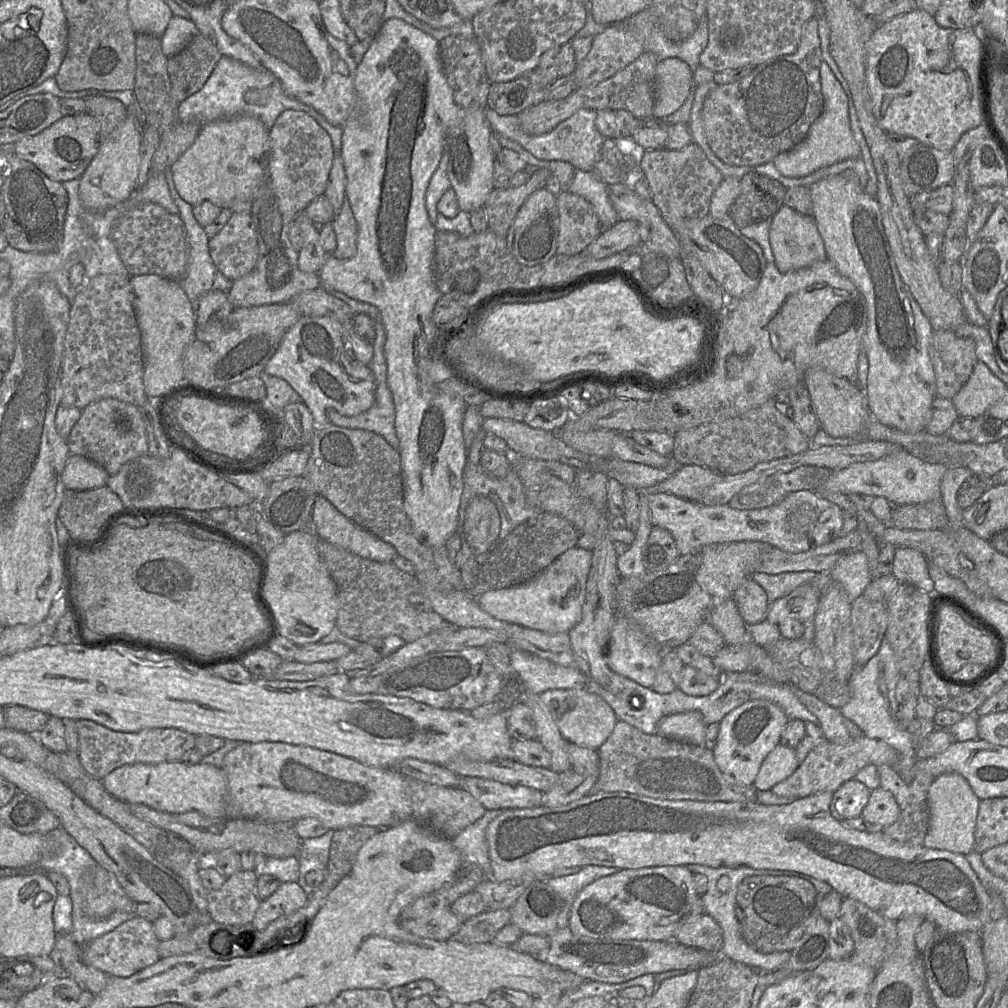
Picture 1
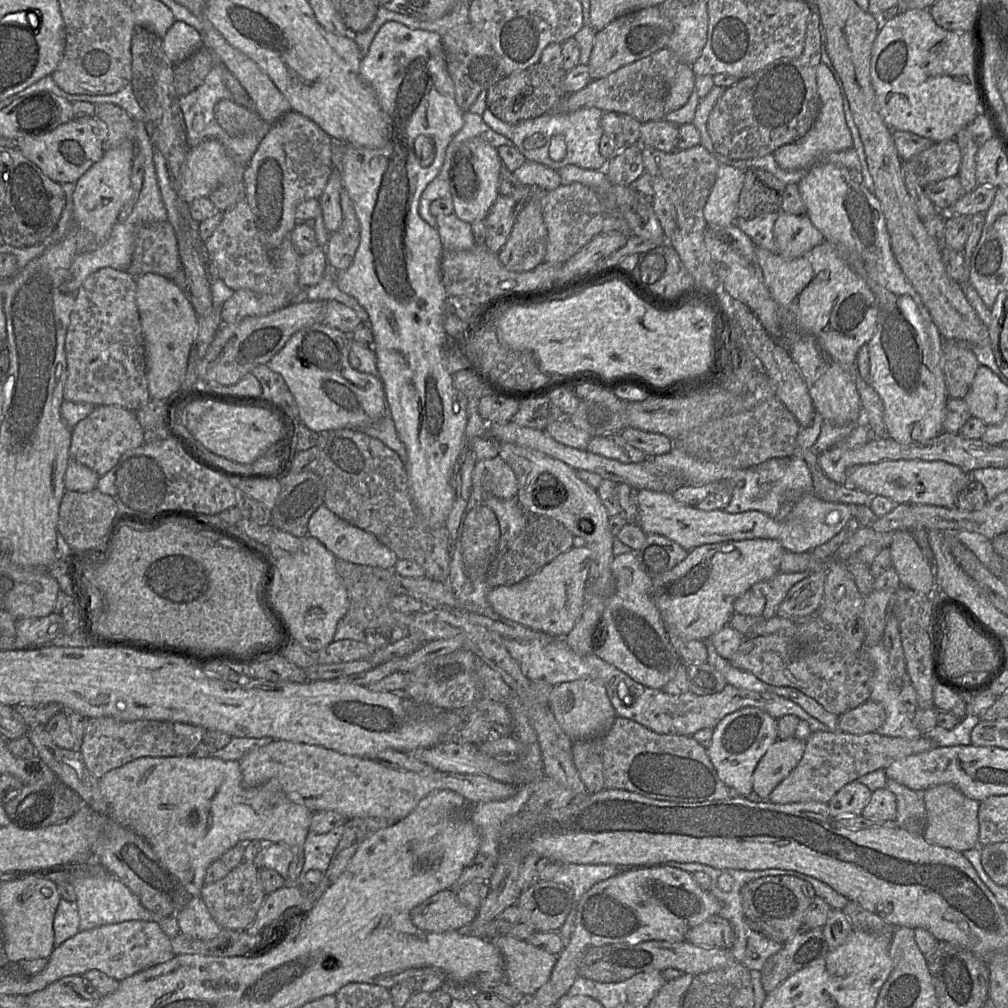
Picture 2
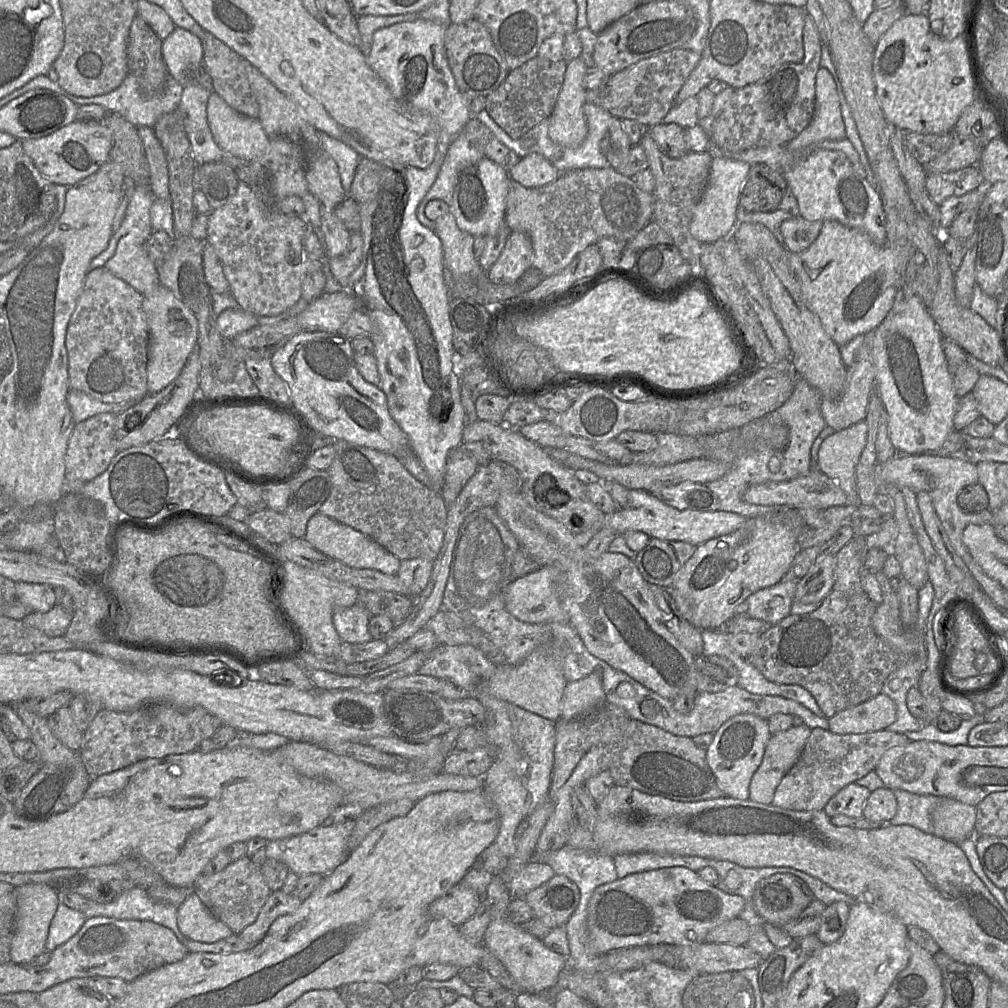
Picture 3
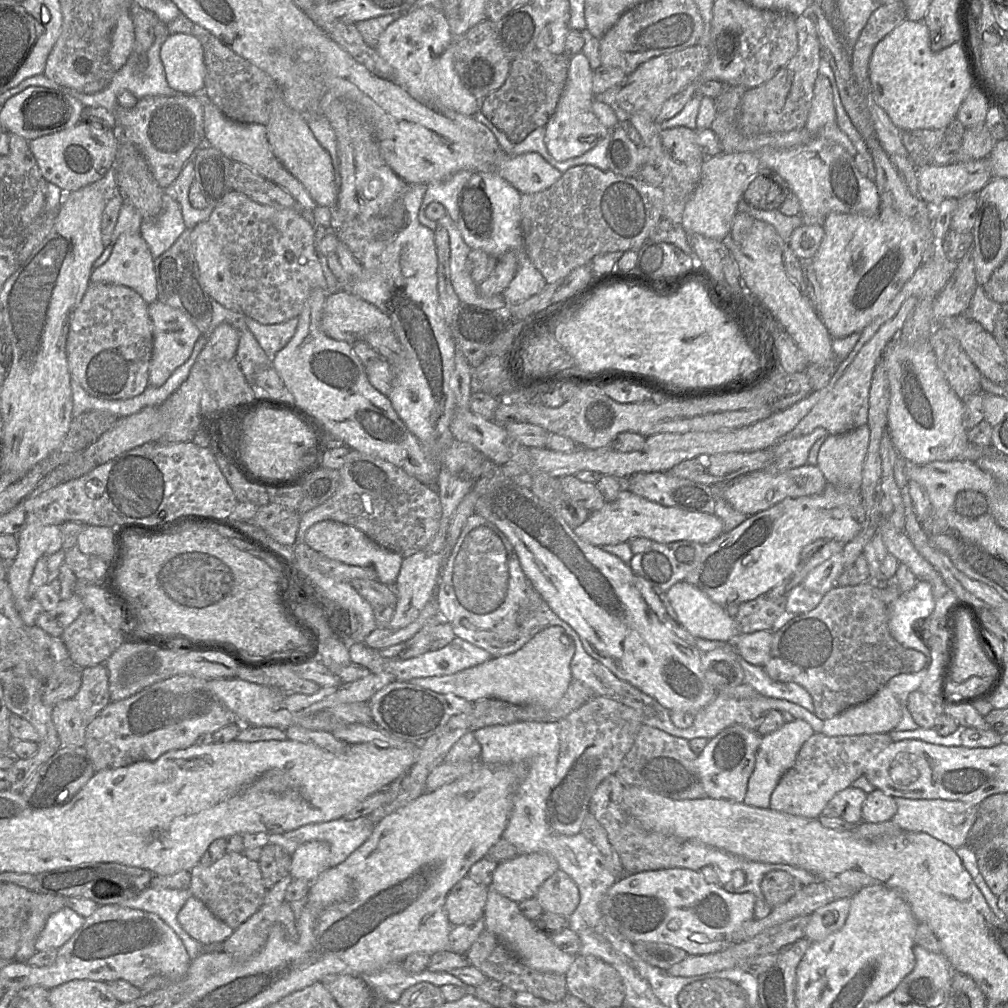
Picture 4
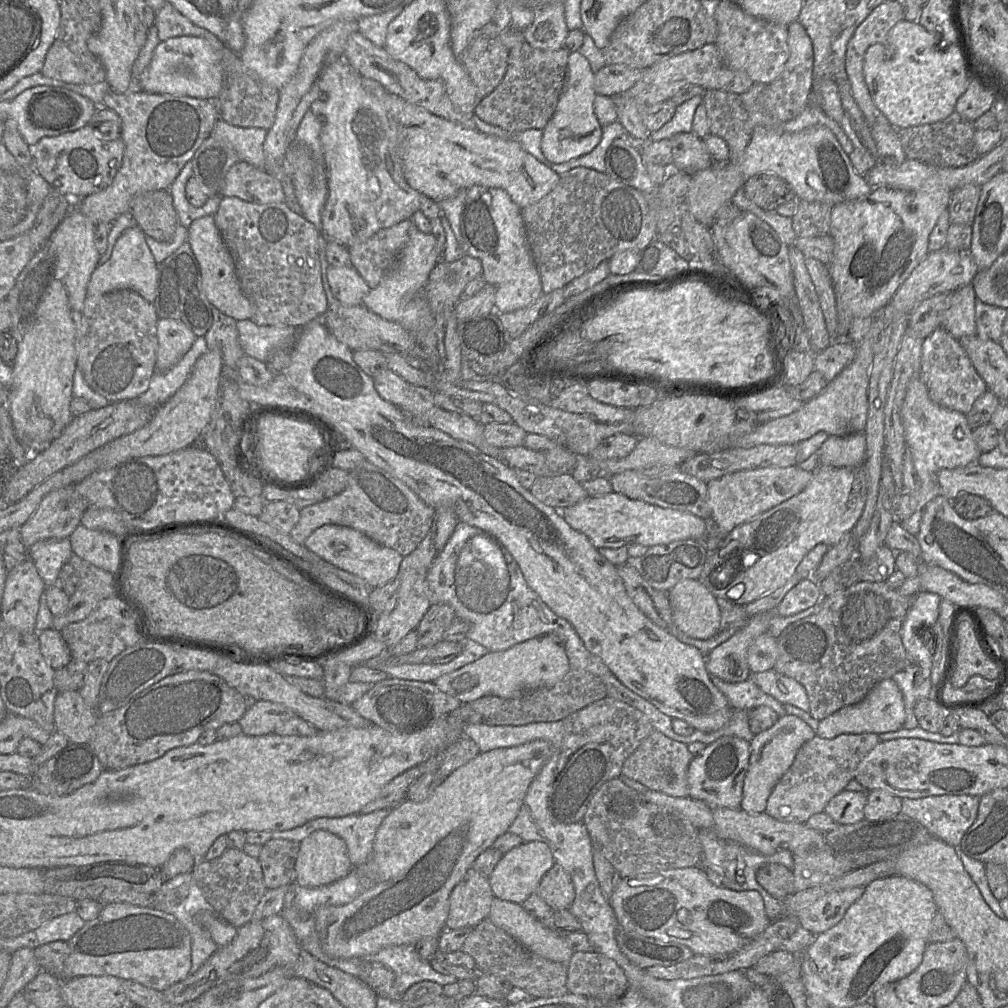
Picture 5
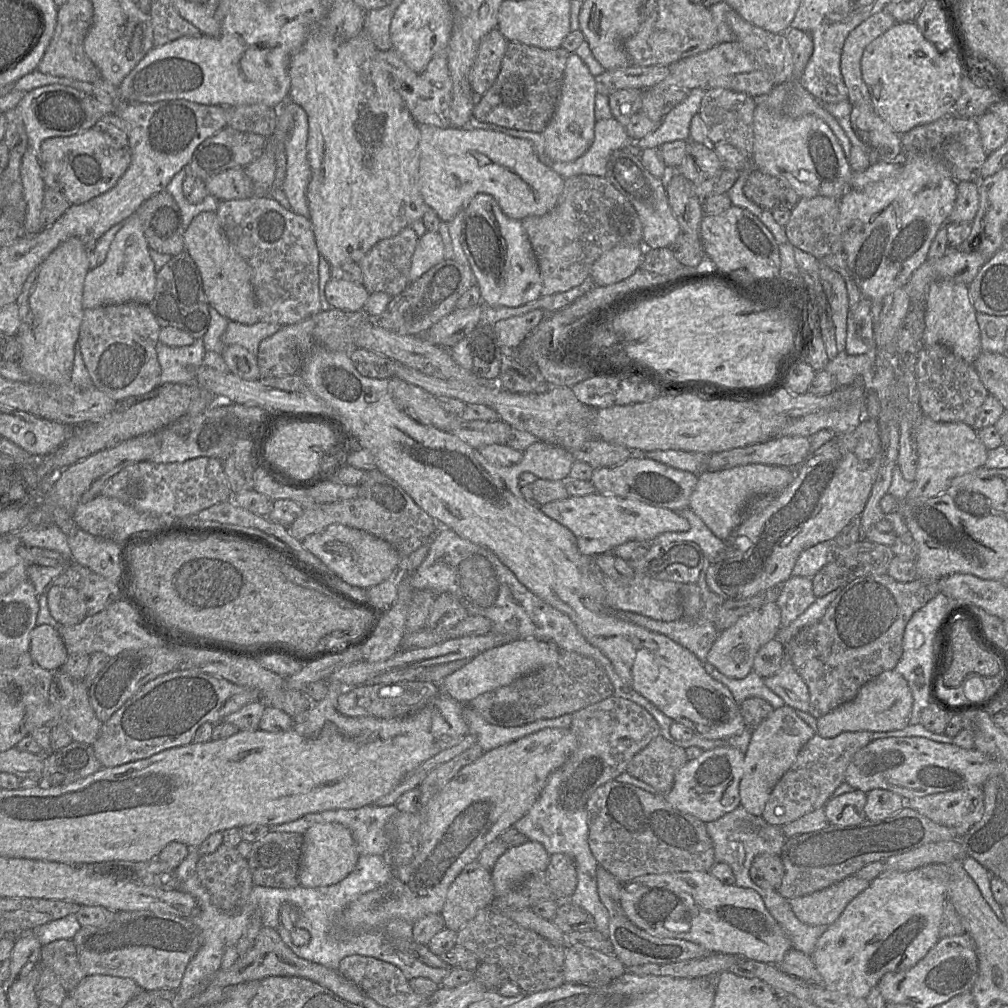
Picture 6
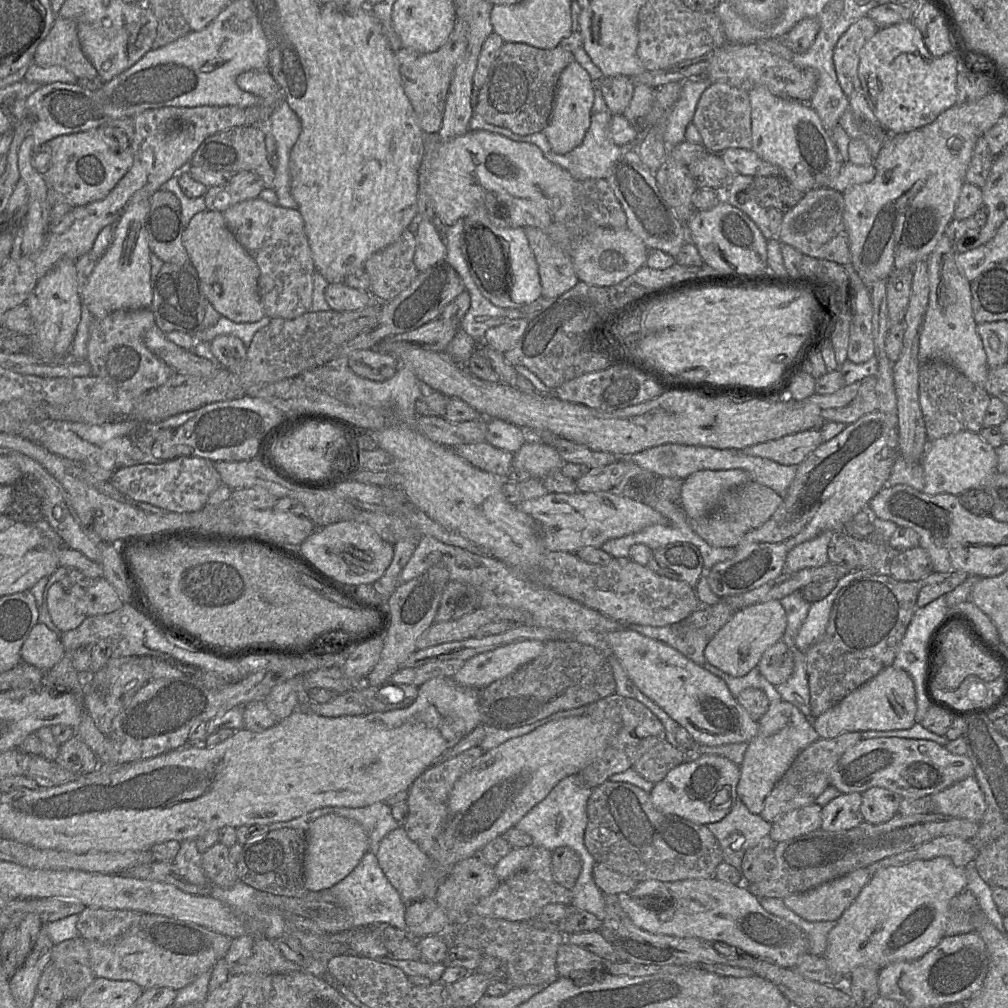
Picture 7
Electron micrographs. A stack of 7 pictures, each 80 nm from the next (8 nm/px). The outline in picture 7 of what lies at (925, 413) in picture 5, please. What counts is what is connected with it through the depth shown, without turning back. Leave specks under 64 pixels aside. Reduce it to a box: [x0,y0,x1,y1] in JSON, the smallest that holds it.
[921,431,998,496]

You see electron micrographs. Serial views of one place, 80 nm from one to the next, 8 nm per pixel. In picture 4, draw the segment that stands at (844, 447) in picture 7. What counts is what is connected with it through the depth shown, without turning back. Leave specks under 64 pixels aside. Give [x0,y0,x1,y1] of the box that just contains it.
[685,484,865,608]

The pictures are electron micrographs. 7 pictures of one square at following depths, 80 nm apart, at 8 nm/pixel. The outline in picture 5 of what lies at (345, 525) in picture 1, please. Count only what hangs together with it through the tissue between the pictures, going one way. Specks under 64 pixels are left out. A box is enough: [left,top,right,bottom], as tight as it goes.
[303,524,403,587]

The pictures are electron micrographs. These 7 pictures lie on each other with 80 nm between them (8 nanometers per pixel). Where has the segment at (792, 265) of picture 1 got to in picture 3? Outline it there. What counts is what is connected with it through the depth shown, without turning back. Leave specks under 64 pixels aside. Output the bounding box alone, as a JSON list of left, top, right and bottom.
[780,216,822,253]

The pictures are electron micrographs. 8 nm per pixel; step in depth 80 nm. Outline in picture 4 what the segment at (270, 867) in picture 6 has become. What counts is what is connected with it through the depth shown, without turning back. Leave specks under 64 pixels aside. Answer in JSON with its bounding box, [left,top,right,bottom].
[258,843,292,889]

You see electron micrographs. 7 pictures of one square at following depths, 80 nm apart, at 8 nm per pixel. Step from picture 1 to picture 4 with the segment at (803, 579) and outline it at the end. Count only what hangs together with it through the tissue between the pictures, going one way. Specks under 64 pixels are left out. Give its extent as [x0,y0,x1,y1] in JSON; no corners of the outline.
[734,594,787,634]

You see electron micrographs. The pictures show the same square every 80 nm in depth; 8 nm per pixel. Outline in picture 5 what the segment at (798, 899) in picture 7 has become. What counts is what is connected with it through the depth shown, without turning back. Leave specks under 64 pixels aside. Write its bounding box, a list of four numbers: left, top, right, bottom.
[798,886,865,936]

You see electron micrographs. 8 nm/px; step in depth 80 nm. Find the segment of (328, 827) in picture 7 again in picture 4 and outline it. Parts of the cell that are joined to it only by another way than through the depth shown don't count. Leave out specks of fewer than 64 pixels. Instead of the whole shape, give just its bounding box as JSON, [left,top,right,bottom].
[290,841,330,882]

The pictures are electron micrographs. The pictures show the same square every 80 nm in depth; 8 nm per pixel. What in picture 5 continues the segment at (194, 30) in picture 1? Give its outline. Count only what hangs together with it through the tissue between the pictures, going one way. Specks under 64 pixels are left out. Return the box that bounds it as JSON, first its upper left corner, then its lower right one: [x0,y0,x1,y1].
[139,36,225,100]

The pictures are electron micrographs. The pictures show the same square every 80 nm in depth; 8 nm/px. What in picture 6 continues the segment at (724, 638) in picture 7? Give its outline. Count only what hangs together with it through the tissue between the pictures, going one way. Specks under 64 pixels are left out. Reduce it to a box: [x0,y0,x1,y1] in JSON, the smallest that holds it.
[707,602,781,679]

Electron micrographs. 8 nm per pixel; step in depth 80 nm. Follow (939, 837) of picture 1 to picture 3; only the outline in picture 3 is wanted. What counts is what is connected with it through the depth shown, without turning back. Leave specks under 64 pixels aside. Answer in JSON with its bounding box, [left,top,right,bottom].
[931,797,976,844]

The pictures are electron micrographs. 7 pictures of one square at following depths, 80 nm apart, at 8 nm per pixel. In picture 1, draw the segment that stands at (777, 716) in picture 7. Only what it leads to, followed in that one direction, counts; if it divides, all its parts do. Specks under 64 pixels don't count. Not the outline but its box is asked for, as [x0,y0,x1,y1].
[753,743,798,791]

